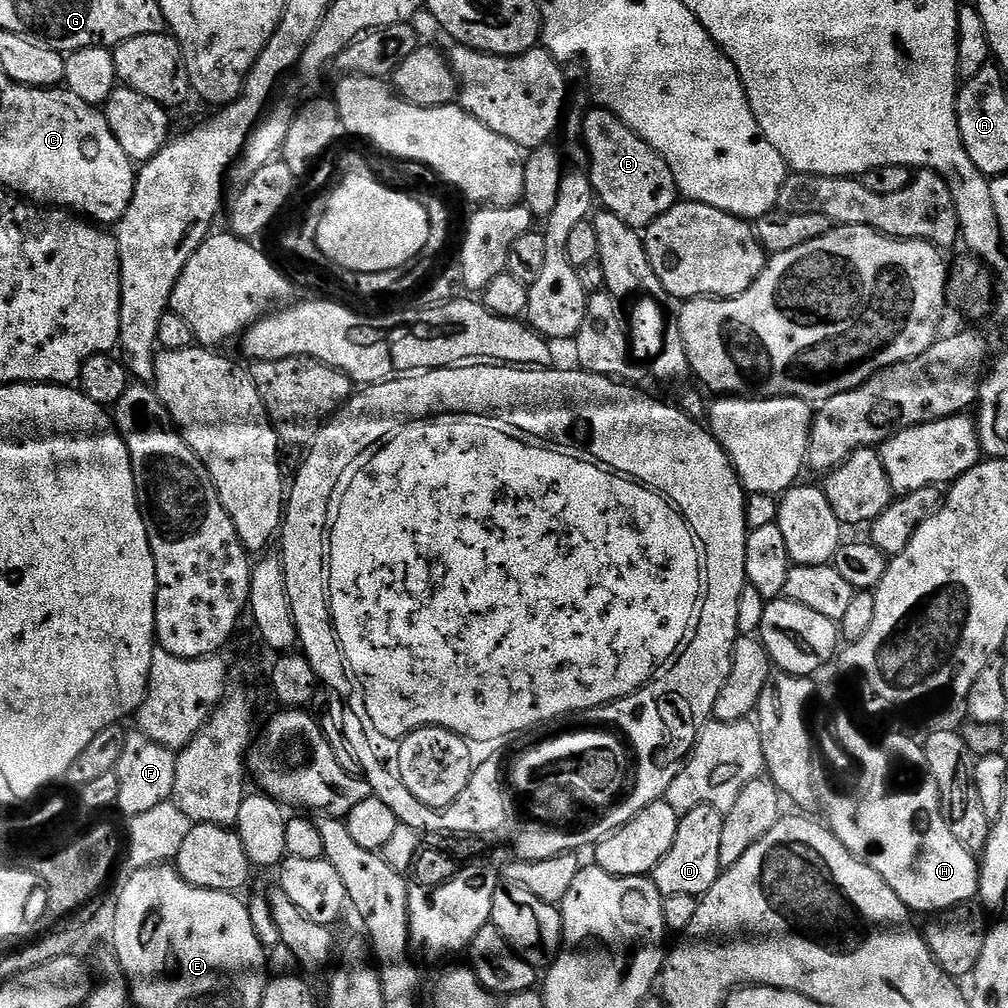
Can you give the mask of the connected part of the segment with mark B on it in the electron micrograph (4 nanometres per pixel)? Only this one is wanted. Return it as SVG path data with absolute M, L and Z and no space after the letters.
M593 107L593 112L584 120L584 140L588 143L586 147L586 171L592 177L592 190L597 201L600 200L607 211L612 212L626 226L637 230L649 228L652 223L666 210L670 210L678 203L676 183L666 166L666 162L653 148L642 138L635 136L628 127L624 125L613 112L607 112L604 108Z

